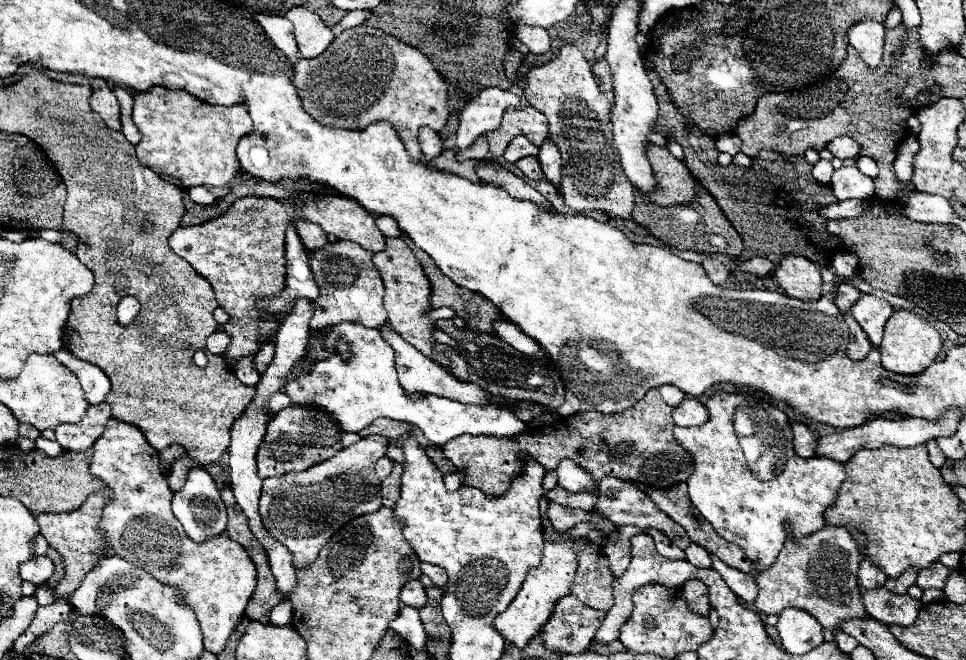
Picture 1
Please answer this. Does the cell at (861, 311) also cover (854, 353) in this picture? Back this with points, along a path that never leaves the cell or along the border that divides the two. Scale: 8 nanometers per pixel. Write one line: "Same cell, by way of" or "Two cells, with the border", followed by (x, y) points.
Two cells, with the border (850, 312), (862, 328), (862, 331), (868, 336), (873, 350)

